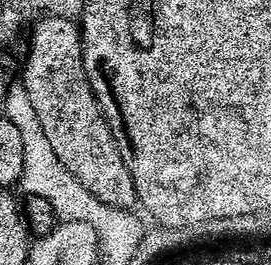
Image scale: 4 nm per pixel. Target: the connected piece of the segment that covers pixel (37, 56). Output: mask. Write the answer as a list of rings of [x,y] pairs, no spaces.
[[[51,18],[42,19],[38,24],[41,25],[33,32],[33,46],[29,50],[23,86],[27,90],[39,126],[47,134],[47,142],[51,142],[51,150],[55,150],[55,158],[59,158],[59,162],[63,162],[69,173],[95,198],[99,198],[112,208],[124,212],[134,211],[139,204],[135,178],[131,170],[127,170],[127,162],[119,150],[117,140],[113,137],[113,131],[105,117],[105,111],[102,110],[89,81],[85,69],[85,41],[78,21]]]

